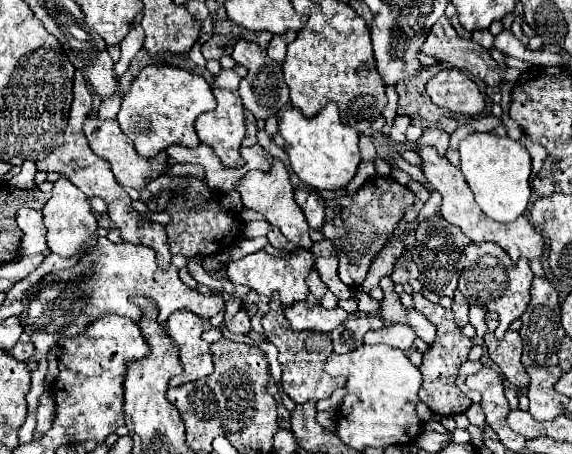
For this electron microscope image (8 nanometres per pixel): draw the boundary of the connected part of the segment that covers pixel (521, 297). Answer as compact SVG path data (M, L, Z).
M493 242L483 244L469 244L465 246L465 268L459 276L459 290L461 294L475 306L481 306L485 310L493 310L499 314L499 328L495 330L495 336L501 338L513 320L521 318L525 312L525 306L529 304L529 290L533 282L533 272L527 264L527 260L519 260L513 264L509 260L509 254L503 252Z

